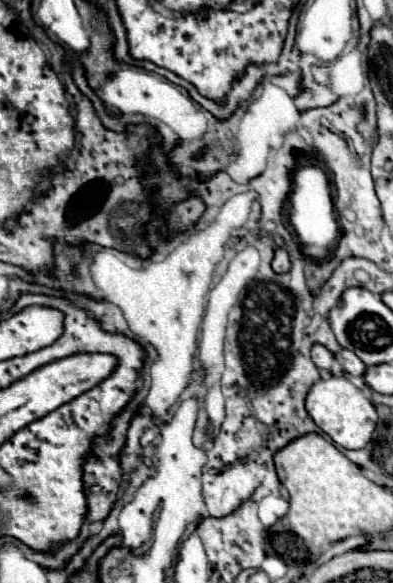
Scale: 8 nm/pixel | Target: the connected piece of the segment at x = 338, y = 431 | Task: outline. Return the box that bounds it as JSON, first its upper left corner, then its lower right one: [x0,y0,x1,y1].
[306,377,376,449]

